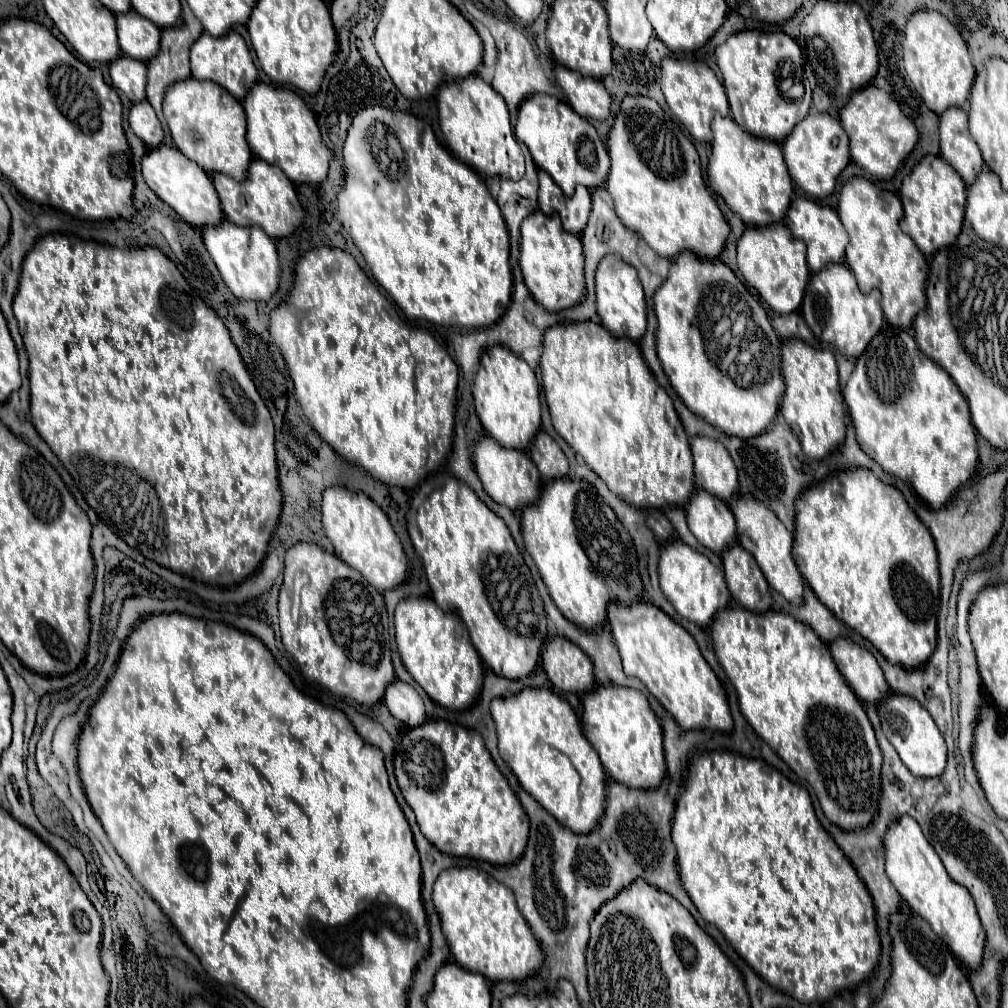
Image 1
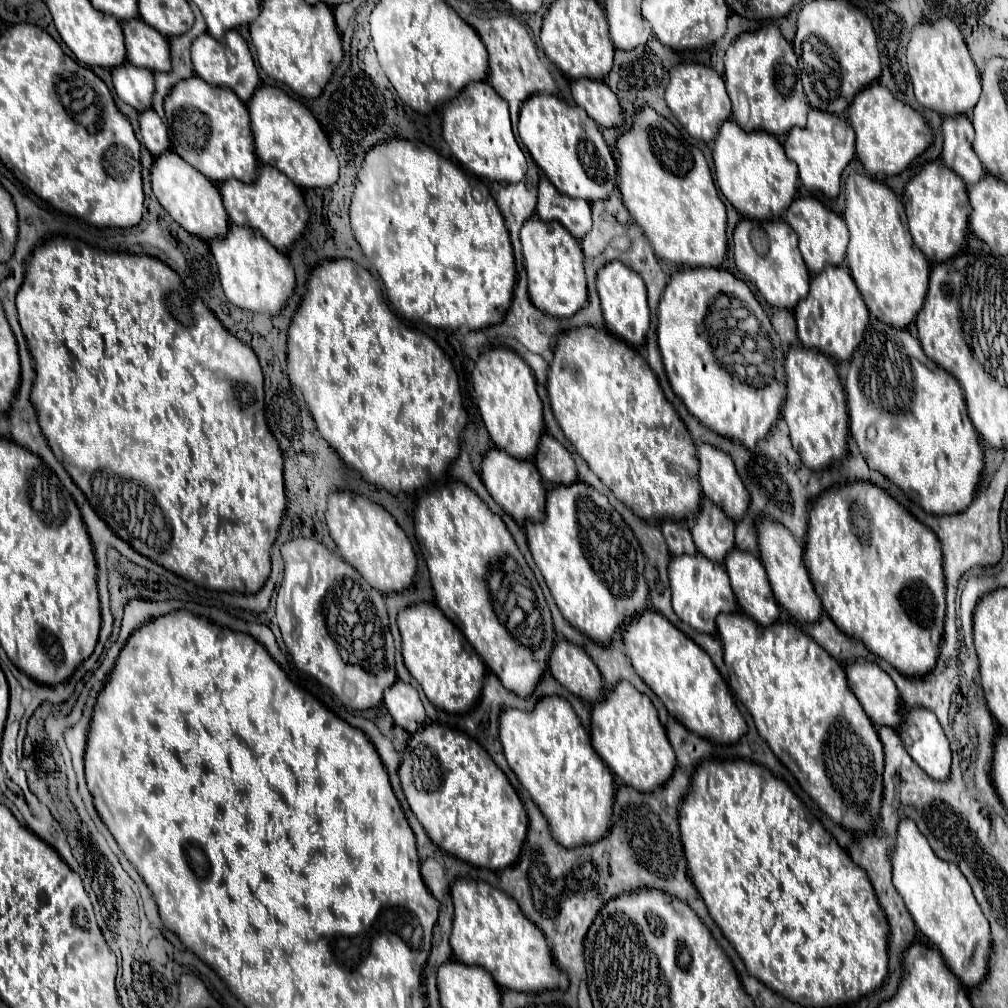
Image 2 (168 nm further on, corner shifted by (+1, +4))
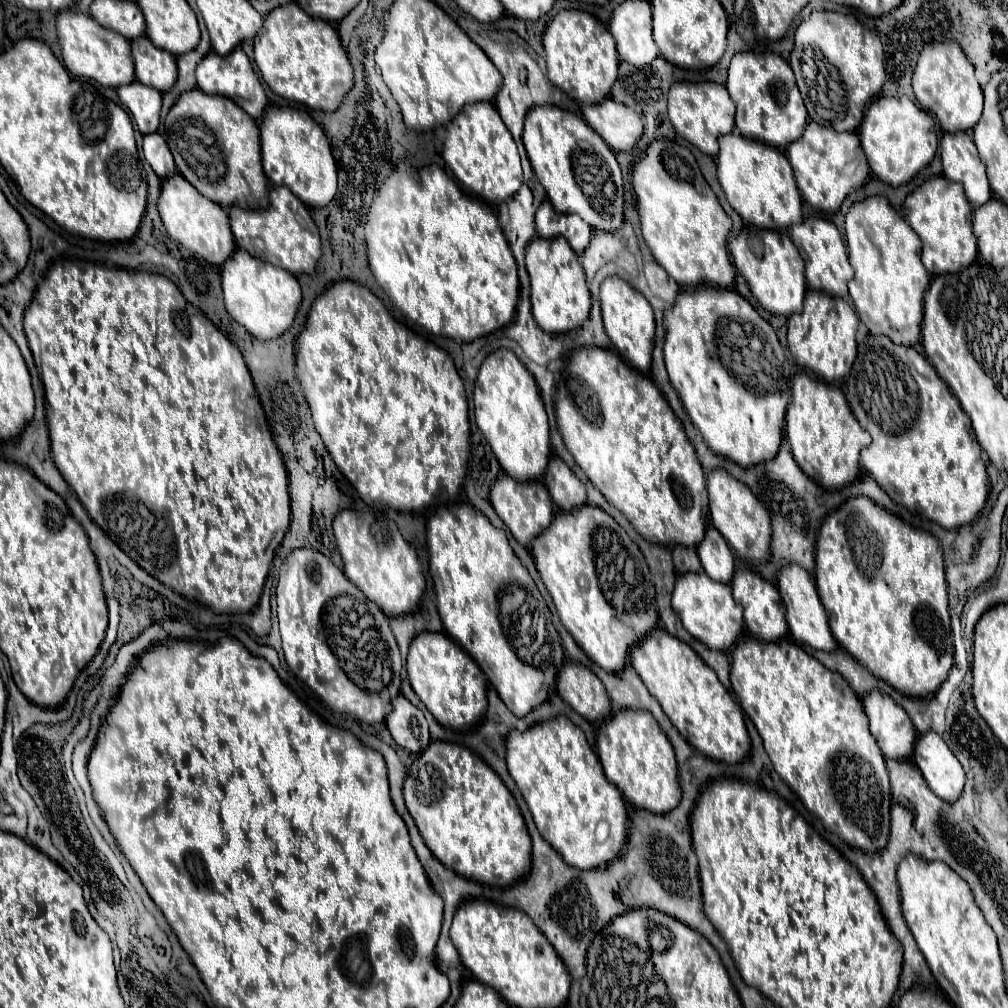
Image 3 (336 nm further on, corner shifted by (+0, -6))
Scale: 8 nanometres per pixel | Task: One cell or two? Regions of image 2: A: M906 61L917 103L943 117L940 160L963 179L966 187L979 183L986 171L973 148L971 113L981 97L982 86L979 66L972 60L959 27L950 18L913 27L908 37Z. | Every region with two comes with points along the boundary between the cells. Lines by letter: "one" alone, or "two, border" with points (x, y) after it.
A: two, border (970, 116), (960, 113), (943, 117)

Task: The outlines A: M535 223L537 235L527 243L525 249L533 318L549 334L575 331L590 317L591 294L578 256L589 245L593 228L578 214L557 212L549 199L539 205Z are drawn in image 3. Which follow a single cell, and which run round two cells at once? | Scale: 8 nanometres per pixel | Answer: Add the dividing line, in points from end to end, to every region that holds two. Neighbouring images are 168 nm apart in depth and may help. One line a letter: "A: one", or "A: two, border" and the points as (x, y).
A: two, border (537, 235), (549, 238), (553, 235), (561, 235), (568, 242), (569, 246), (579, 254)

